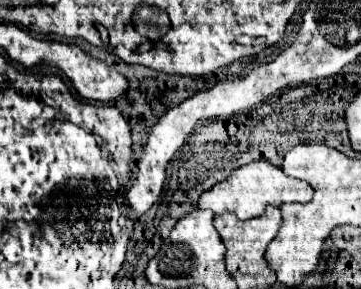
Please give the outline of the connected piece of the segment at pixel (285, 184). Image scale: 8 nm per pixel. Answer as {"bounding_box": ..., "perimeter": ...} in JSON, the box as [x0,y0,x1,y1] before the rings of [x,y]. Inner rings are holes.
{"bounding_box":[197,161,313,221],"perimeter":[[[253,161],[249,165],[239,167],[231,177],[217,183],[211,191],[205,191],[199,197],[197,207],[211,209],[215,215],[229,211],[229,213],[235,213],[241,221],[245,221],[249,217],[261,215],[267,205],[281,207],[283,203],[309,203],[311,197],[313,197],[313,189],[305,181],[283,175],[283,171],[271,165],[269,161]]]}

